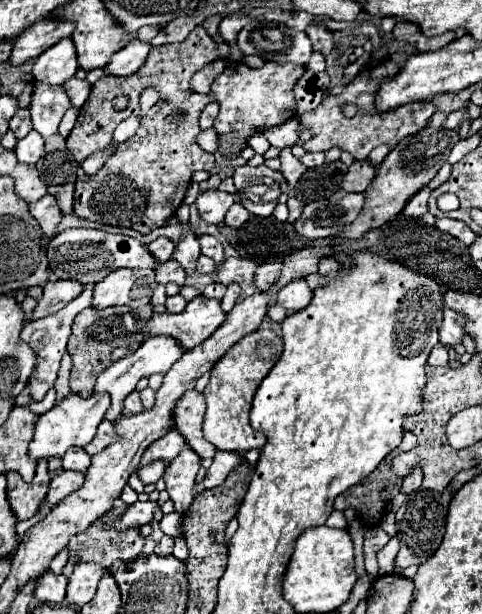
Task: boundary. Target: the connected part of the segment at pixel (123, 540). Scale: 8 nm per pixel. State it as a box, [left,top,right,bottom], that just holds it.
[67,499,145,569]

